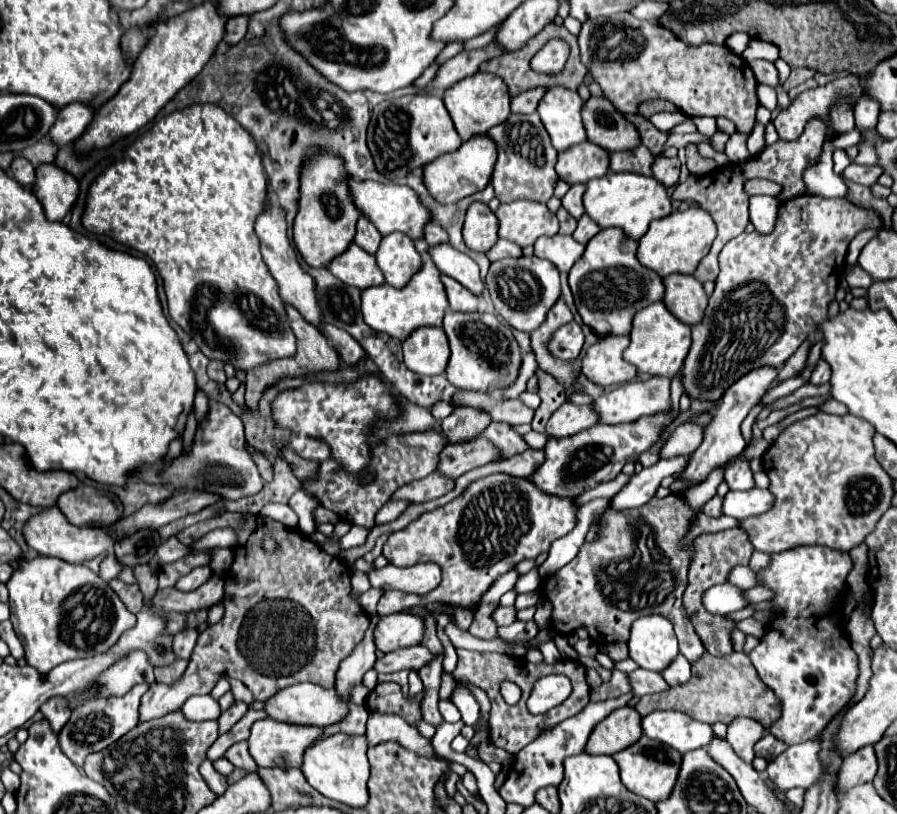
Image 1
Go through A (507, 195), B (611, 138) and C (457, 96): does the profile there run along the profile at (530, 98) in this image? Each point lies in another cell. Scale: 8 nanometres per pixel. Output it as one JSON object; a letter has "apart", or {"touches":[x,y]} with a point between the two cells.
{"A":{"touches":[523,113]},"B":"apart","C":{"touches":[509,105]}}

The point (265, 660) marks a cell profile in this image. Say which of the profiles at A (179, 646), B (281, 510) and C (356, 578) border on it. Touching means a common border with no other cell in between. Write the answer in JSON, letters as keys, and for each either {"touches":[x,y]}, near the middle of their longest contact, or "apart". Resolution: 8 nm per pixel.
{"A":{"touches":[194,646]},"B":{"touches":[274,519]},"C":{"touches":[350,581]}}

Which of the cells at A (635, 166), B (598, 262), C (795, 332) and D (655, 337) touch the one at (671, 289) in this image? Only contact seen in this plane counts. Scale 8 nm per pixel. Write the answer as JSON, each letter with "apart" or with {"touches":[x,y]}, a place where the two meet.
{"A":"apart","B":{"touches":[664,288]},"C":{"touches":[704,313]},"D":{"touches":[674,315]}}

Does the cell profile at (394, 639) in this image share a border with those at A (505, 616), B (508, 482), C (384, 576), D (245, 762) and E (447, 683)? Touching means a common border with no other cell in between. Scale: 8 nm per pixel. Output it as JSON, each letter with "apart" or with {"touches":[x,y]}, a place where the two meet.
{"A":"apart","B":{"touches":[394,613]},"C":"apart","D":"apart","E":"apart"}

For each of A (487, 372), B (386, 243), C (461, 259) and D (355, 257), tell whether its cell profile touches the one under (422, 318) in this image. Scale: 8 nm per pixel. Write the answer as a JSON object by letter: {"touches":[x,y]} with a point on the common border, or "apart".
{"A":{"touches":[443,317]},"B":{"touches":[410,277]},"C":{"touches":[434,263]},"D":{"touches":[373,286]}}

